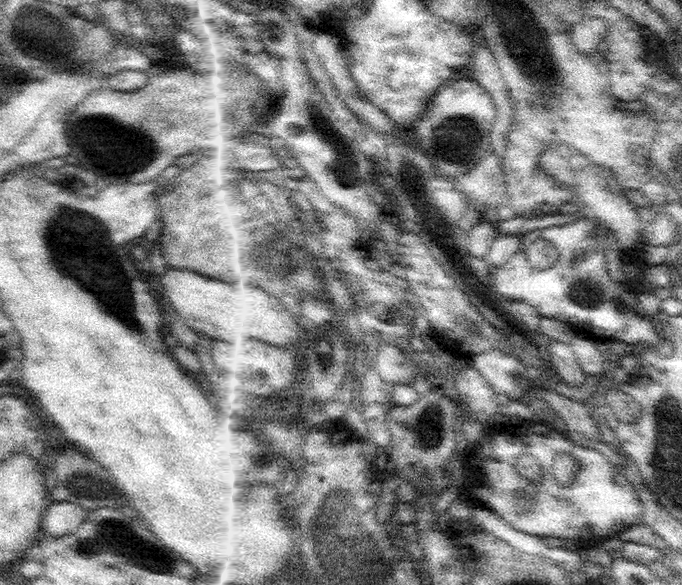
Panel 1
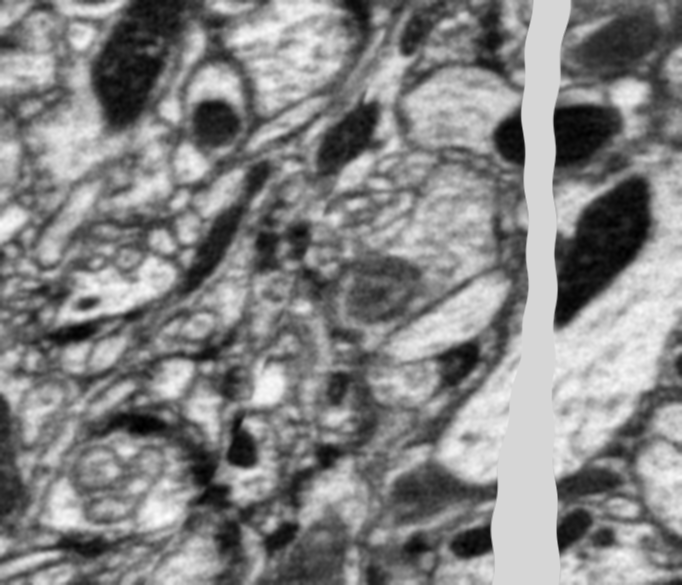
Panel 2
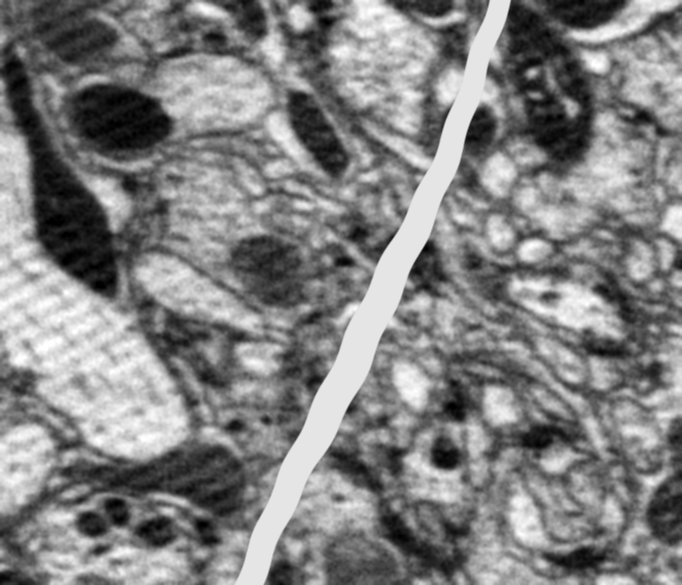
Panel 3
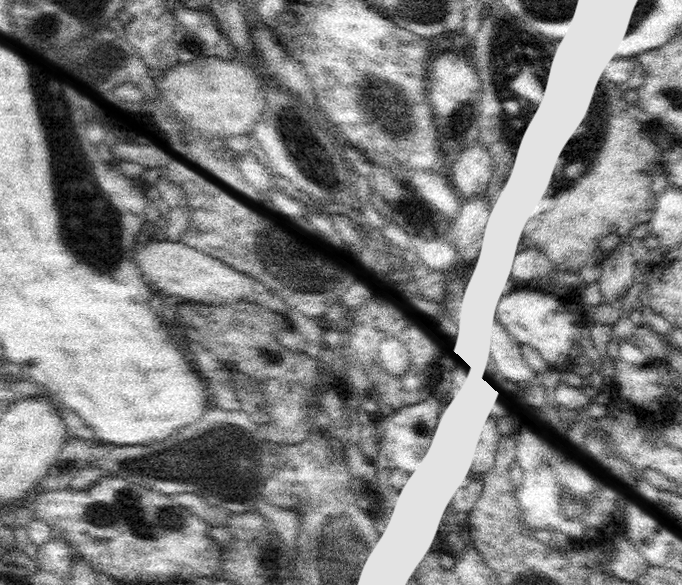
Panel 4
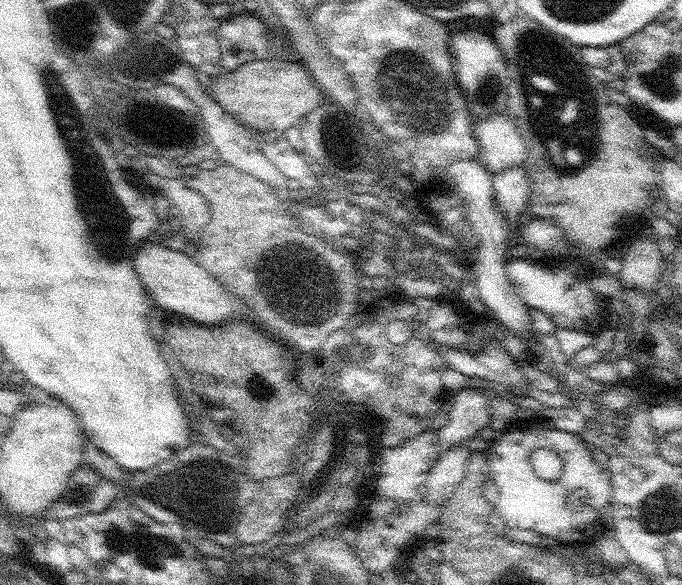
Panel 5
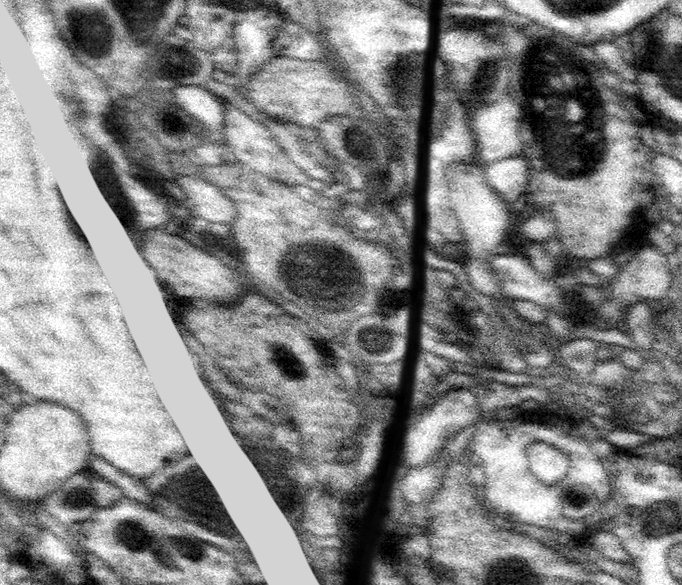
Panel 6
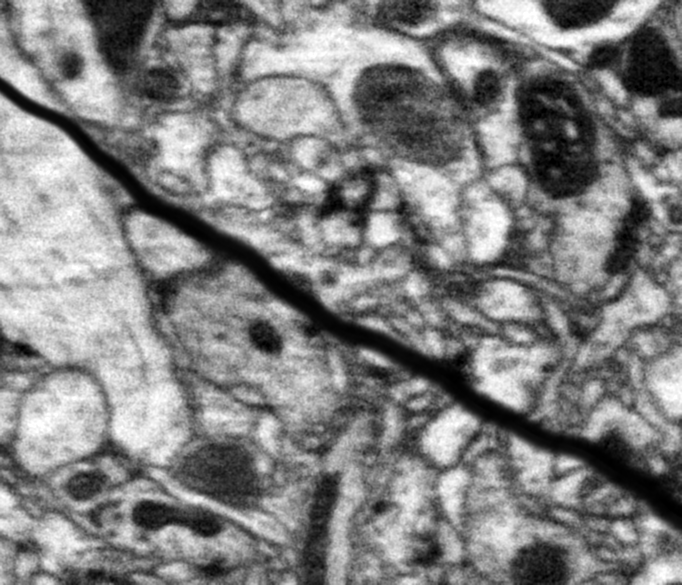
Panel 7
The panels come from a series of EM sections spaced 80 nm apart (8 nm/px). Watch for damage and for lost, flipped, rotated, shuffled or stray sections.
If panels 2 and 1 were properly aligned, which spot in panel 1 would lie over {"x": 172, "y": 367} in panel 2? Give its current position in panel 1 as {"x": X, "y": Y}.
{"x": 493, "y": 368}

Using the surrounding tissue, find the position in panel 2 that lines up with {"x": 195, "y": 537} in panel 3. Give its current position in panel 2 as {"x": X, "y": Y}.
{"x": 426, "y": 547}

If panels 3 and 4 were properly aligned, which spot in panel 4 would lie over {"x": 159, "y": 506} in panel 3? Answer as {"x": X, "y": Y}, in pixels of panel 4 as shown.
{"x": 168, "y": 493}

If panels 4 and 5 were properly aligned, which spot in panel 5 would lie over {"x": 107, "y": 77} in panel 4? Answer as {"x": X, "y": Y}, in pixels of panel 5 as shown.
{"x": 140, "y": 68}

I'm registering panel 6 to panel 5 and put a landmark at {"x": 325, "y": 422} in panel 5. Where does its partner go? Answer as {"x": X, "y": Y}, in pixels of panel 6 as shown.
{"x": 365, "y": 409}

